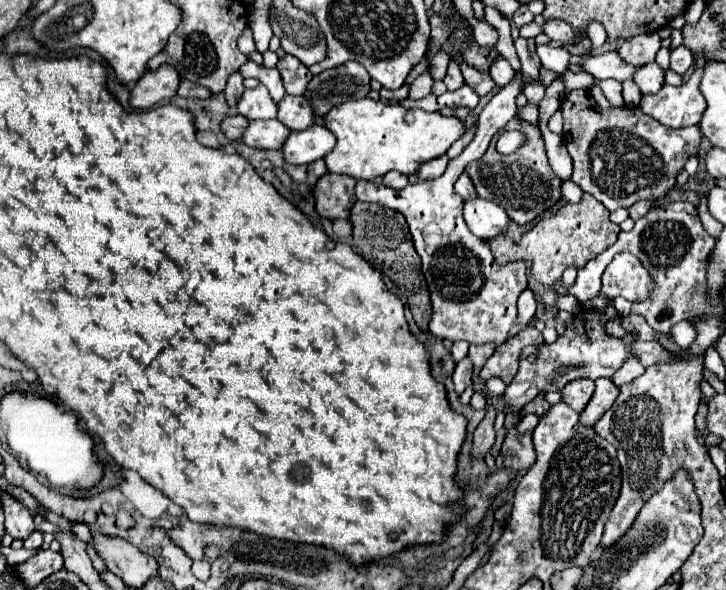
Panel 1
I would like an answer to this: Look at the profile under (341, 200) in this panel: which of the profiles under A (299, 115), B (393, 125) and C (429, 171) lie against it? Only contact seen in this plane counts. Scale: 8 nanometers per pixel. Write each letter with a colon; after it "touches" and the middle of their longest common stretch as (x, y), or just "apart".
A: apart
B: touches (343, 174)
C: apart

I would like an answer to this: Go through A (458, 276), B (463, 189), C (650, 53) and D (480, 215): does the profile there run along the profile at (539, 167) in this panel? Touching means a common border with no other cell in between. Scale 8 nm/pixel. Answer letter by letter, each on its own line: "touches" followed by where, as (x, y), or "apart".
A: touches (481, 156)
B: touches (472, 182)
C: apart
D: touches (497, 205)

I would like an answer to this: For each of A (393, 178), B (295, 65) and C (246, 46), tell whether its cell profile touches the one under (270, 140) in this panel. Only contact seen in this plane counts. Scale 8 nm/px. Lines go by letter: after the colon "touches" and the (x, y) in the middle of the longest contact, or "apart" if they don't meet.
A: apart
B: apart
C: apart

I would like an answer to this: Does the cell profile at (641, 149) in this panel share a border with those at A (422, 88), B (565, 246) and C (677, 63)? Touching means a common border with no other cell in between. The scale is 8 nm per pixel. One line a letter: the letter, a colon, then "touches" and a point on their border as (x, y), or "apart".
A: apart
B: touches (598, 201)
C: apart

